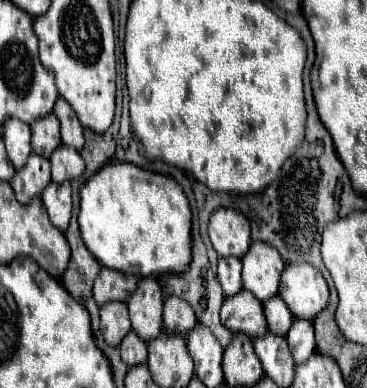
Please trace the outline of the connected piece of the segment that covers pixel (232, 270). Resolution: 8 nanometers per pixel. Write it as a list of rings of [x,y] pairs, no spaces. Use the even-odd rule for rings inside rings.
[[[220,258],[218,260],[218,280],[226,296],[234,296],[242,290],[242,262],[240,258]]]

